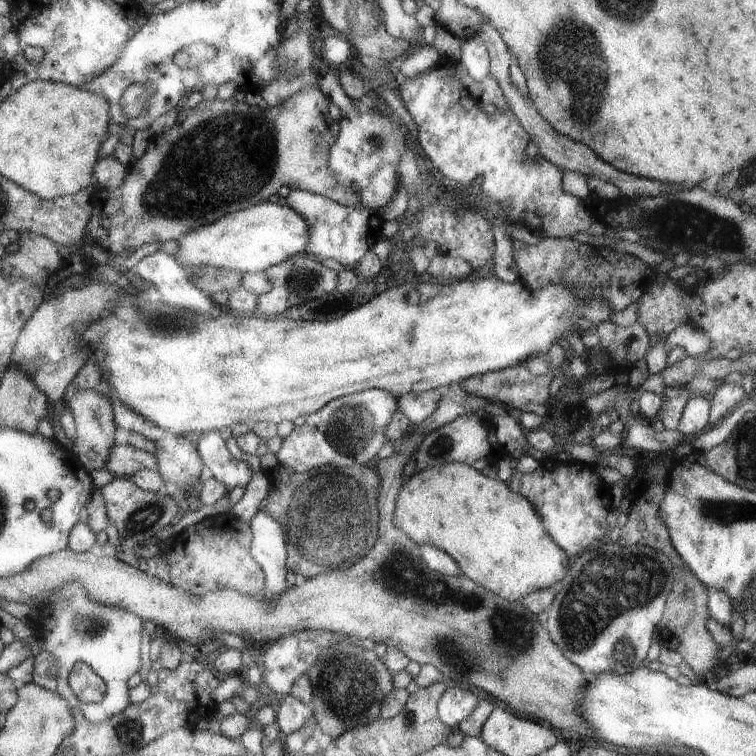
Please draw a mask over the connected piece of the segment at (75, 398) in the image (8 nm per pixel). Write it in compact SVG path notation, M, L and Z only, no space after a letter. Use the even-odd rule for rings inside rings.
M75 389L69 390L62 403L69 406L69 410L76 420L78 435L72 442L71 451L77 457L78 463L89 473L93 470L107 469L115 446L115 434L118 433L119 427L115 414L113 414L111 400L99 389L88 391L77 391Z

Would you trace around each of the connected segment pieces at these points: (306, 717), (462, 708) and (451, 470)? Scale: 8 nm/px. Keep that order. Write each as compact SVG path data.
M290 694L276 700L273 706L275 708L274 722L278 726L280 736L297 732L306 722L315 718L311 704L303 704Z
M447 687L436 704L436 715L441 724L453 728L470 716L479 700L469 691Z
M450 462L411 474L400 483L395 495L392 523L417 545L435 546L449 554L459 564L463 576L505 600L519 600L525 592L551 584L567 570L565 554L545 536L531 503L519 494L511 494L503 482L485 478L466 464Z

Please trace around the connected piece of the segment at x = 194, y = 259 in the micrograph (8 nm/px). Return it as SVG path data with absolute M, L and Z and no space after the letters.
M272 200L231 213L185 233L177 242L176 259L189 276L206 267L233 269L246 275L269 269L288 256L303 252L308 238L306 221L289 206L281 206Z

